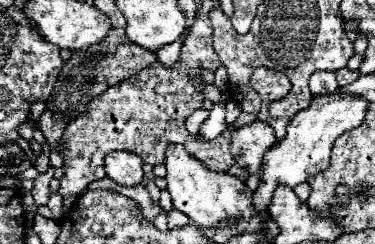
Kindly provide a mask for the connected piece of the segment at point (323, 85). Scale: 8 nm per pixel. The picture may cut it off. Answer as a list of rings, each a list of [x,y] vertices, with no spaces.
[[[316,71],[310,77],[310,91],[312,95],[322,95],[322,93],[332,93],[338,91],[338,83],[332,71]]]

